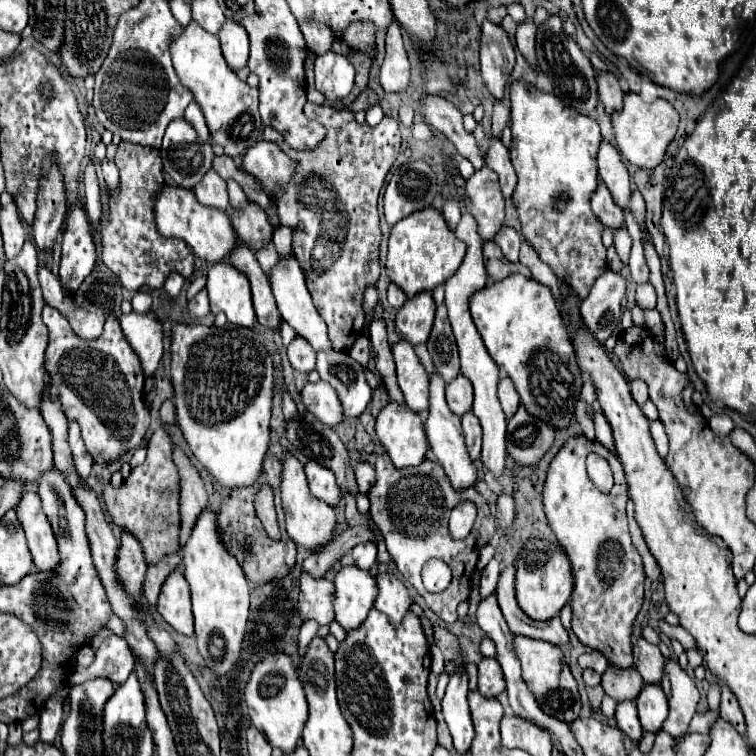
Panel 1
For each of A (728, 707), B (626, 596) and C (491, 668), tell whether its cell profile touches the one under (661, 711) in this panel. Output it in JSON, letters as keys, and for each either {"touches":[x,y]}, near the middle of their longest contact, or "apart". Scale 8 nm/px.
{"A":"apart","B":"apart","C":"apart"}

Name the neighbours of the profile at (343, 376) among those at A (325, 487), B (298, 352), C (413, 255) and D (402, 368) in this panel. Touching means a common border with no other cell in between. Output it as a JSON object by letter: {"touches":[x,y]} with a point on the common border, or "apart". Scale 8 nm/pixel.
{"A":"apart","B":{"touches":[315,361]},"C":"apart","D":"apart"}

